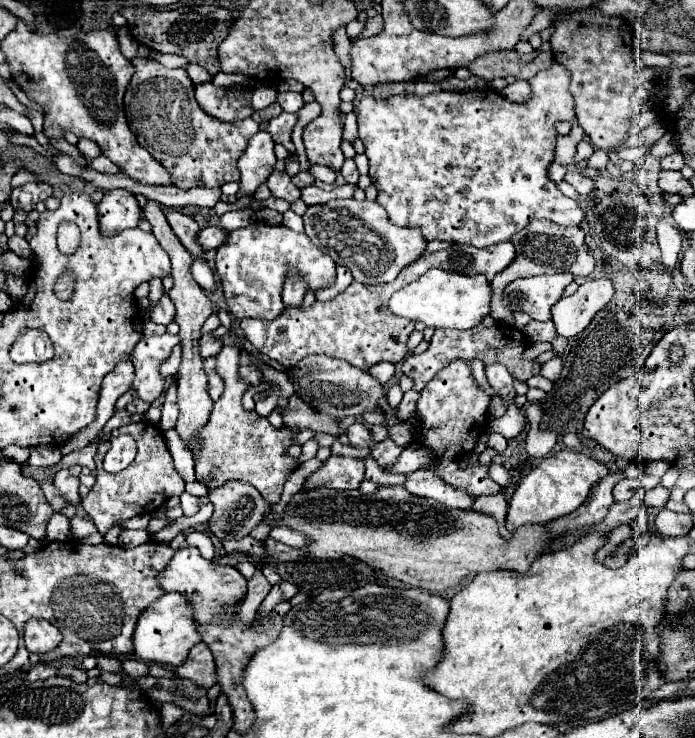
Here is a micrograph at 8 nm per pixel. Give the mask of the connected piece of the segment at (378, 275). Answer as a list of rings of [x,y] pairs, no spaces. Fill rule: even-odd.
[[[330,200],[320,206],[308,206],[302,218],[304,232],[310,236],[310,240],[322,252],[332,256],[336,264],[346,266],[356,282],[366,286],[392,282],[398,272],[416,260],[426,248],[426,242],[416,228],[396,228],[392,222],[388,222],[388,216],[384,216],[384,208],[370,200]]]

